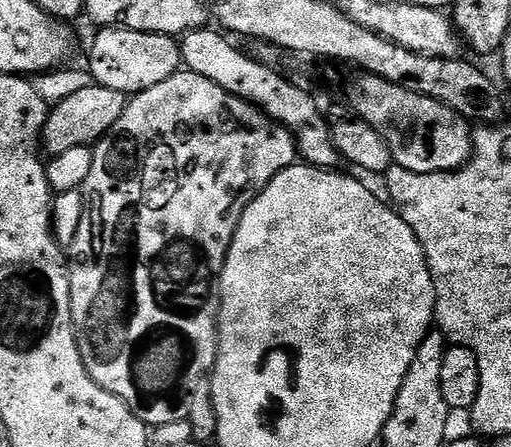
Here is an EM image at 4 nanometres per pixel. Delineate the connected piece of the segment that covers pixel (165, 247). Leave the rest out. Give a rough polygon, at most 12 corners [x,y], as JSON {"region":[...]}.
{"region":[[182,70],[92,145],[87,374],[146,426],[217,361],[239,222],[297,140]]}

